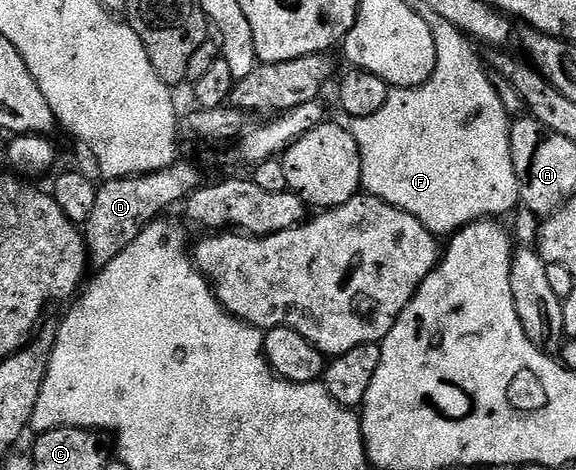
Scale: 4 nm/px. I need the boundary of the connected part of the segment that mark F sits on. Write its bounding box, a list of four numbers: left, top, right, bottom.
[349,24,520,236]

